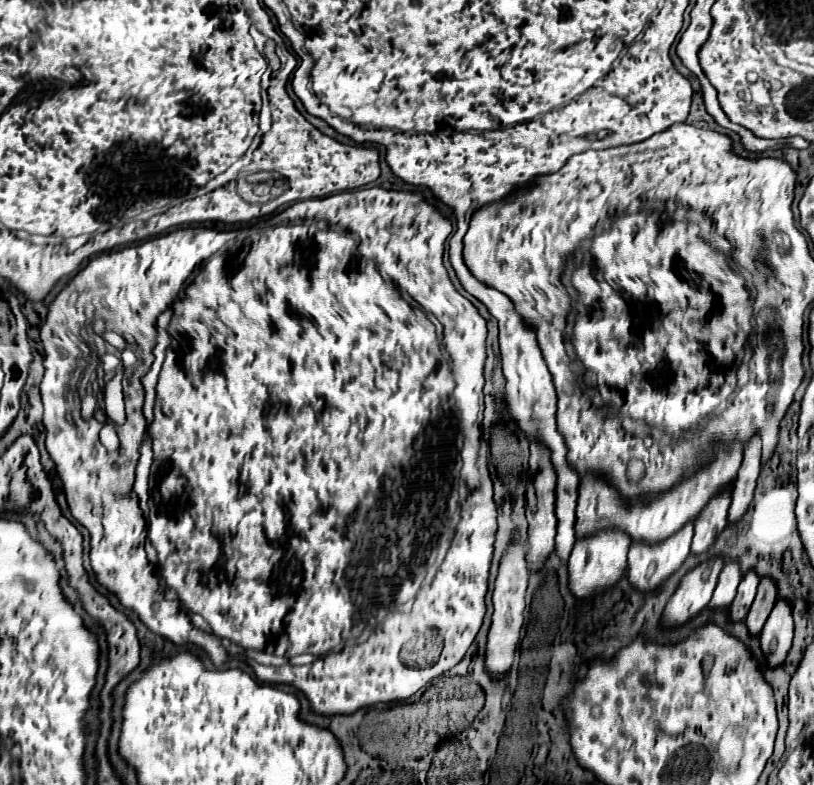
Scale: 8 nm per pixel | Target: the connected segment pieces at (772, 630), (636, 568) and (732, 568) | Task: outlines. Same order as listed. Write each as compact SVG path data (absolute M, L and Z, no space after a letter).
M778 598L774 610L770 612L764 628L762 628L762 650L768 654L770 666L782 664L786 658L792 636L794 636L794 618L792 618L792 600L790 598Z
M686 524L682 530L668 536L666 540L660 540L658 544L634 540L628 552L630 584L644 592L658 588L660 582L674 574L690 554L692 534L694 526Z
M728 560L720 572L718 578L718 586L714 590L714 596L710 600L710 608L722 608L722 606L730 606L730 602L736 596L736 588L740 584L742 572L740 572L740 562L738 560Z

